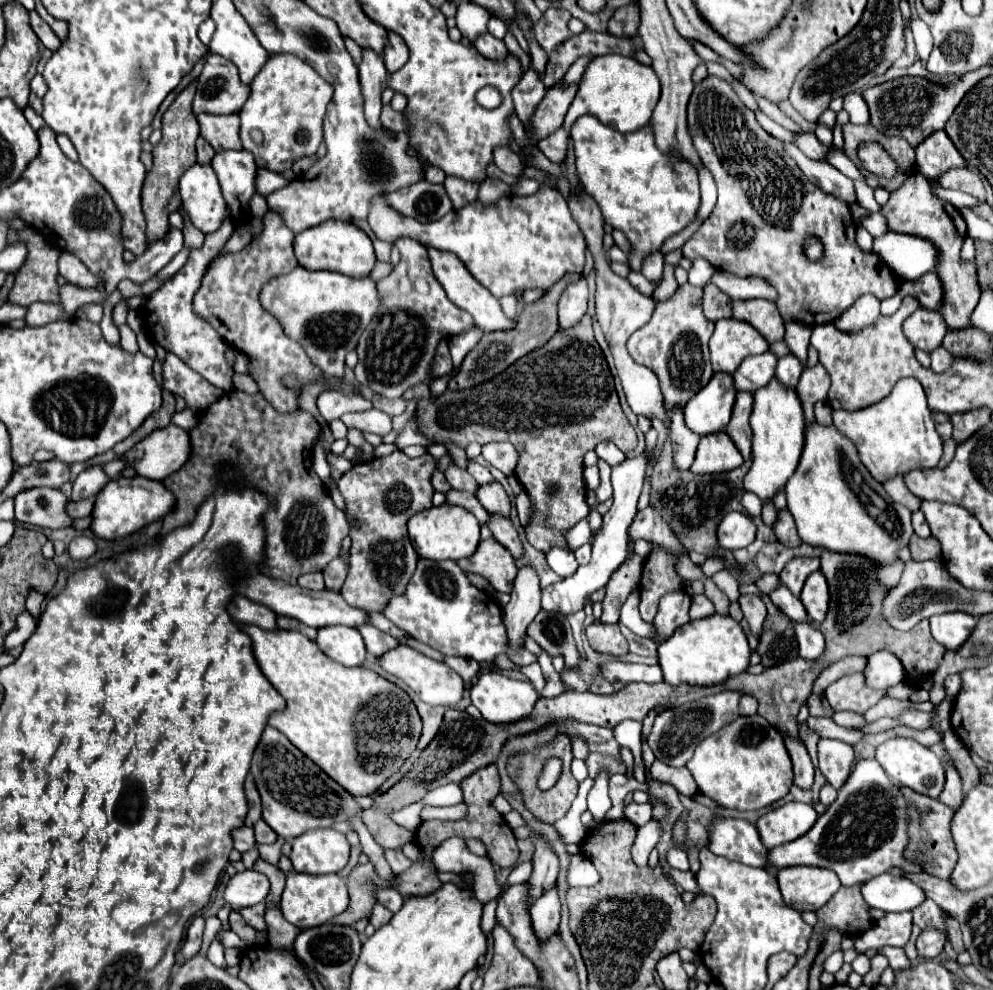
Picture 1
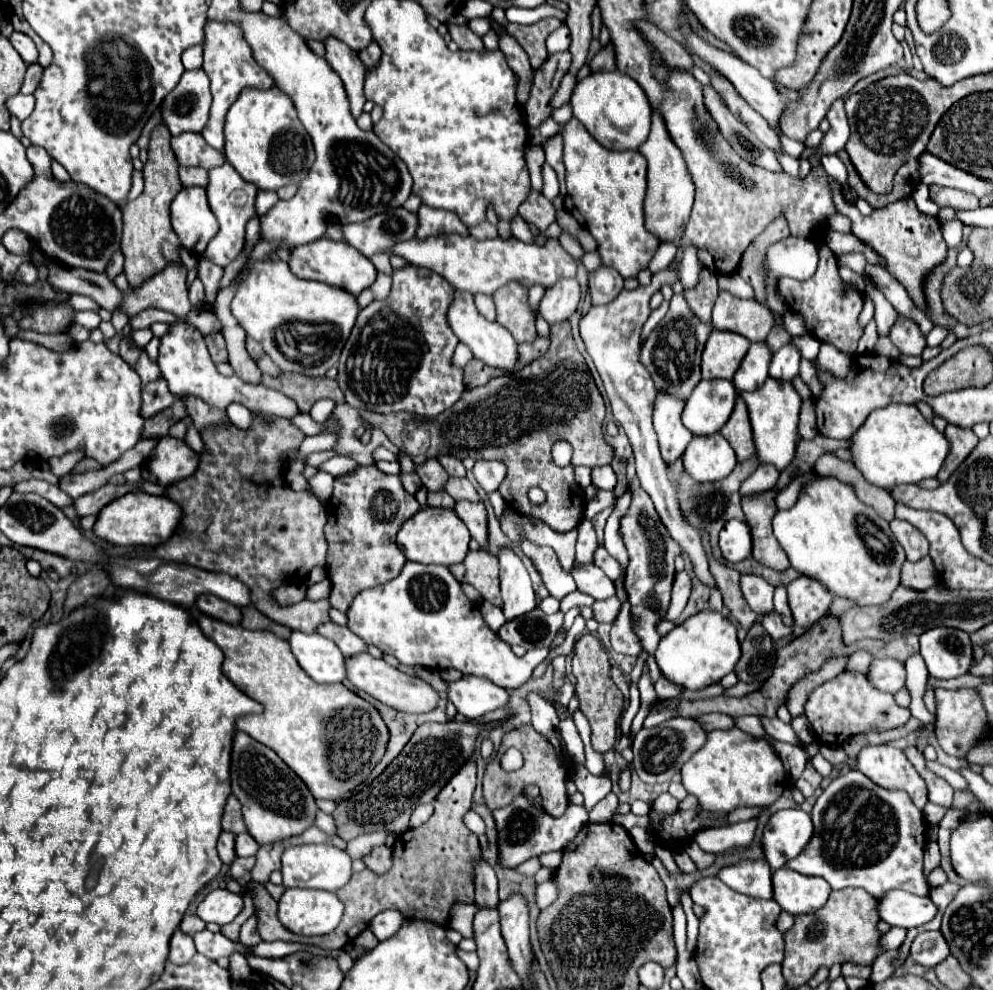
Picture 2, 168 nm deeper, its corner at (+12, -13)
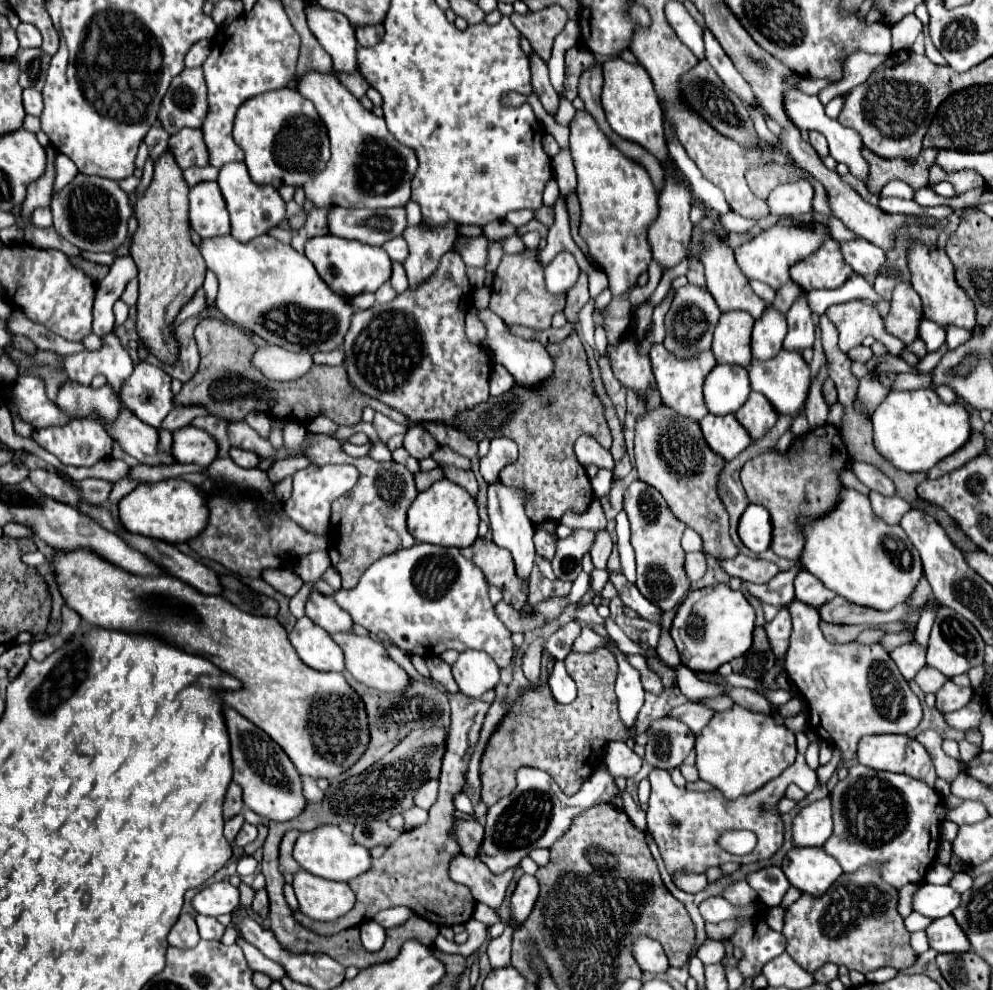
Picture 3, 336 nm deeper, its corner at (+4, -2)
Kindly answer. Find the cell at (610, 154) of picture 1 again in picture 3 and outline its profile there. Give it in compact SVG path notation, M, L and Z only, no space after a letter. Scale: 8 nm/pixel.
M579 110L571 122L571 154L577 168L577 198L581 204L581 226L579 234L589 246L589 254L603 266L609 280L609 290L613 296L625 294L637 282L637 278L647 270L651 262L651 250L647 250L647 228L655 222L659 214L657 194L651 186L651 178L633 160L625 158L597 128L591 116L583 116L587 110Z

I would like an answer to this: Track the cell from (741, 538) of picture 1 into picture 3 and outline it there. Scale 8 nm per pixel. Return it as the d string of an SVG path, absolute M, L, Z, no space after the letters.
M749 504L747 510L743 512L743 518L739 520L739 536L743 544L761 554L769 550L771 546L771 516L763 506Z

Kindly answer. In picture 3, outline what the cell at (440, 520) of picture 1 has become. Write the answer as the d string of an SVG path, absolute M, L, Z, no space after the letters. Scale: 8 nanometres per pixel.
M443 478L435 482L431 488L417 494L415 502L409 508L407 526L417 542L467 548L475 542L477 528L479 528L475 498L471 498L471 494L467 494L467 490L463 490L459 484Z

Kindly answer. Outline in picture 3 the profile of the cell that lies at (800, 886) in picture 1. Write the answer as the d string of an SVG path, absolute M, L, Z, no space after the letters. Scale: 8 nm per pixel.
M793 848L785 856L781 868L795 888L813 896L825 894L843 874L839 862L823 848Z

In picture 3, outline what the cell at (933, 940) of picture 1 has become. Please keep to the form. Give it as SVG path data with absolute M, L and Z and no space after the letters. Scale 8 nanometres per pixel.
M953 916L937 918L927 928L929 944L937 952L969 952L971 942Z

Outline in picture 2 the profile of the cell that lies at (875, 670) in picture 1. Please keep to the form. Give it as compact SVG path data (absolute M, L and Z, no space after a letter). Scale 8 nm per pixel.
M873 659L867 671L869 683L885 693L897 693L905 685L905 667L891 659Z

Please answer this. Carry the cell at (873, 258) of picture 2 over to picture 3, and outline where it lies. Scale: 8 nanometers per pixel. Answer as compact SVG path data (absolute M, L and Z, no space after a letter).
M813 222L811 226L793 226L793 228L773 226L767 232L753 238L751 242L741 244L735 250L735 258L747 278L761 280L777 290L781 284L789 280L789 266L799 262L799 258L811 254L811 250L815 250L815 246L821 246L825 240L827 240L827 228L819 222Z

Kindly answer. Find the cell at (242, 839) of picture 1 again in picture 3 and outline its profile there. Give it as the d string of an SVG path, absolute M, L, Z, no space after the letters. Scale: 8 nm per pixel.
M237 814L237 816L233 816L231 820L227 820L227 822L225 822L225 838L227 838L229 842L233 842L233 840L235 840L235 834L241 830L243 822L245 822L243 814Z

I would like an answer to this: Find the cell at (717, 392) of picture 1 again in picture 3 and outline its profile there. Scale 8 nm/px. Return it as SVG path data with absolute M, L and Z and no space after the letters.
M717 364L703 386L705 402L711 414L733 414L749 398L749 374L743 366Z

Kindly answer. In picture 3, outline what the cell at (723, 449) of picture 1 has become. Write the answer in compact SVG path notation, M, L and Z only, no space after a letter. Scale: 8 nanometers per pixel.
M707 414L699 422L699 426L701 426L703 436L707 438L707 444L711 446L711 450L721 454L727 462L751 444L751 436L737 422L735 414L727 414L727 416Z

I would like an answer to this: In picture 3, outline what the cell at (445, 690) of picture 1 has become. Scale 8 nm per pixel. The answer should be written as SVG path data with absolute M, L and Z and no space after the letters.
M335 632L335 634L329 634L337 644L339 648L343 650L345 654L345 668L351 672L351 676L369 686L369 688L377 688L377 690L383 690L383 692L403 692L407 686L409 686L409 676L407 672L397 666L385 652L385 648L377 642L373 642L371 638L367 636L357 636L353 632Z

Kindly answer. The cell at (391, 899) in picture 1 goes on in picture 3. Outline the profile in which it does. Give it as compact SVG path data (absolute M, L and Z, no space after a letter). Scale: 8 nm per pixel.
M399 906L399 908L389 908L389 910L383 910L383 912L377 912L377 914L373 916L373 920L387 930L387 928L393 928L393 926L403 924L403 922L405 922L407 918L411 918L413 914L415 914L415 912L407 910L405 906Z

